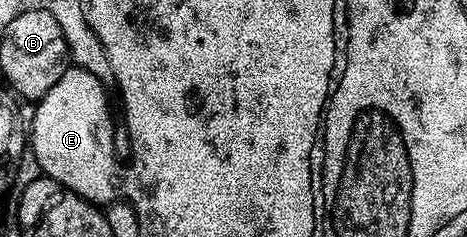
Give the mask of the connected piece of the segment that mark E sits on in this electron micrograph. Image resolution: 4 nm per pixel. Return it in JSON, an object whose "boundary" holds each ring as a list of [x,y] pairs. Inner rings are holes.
{"boundary":[[[69,65],[61,78],[34,106],[35,113],[29,123],[29,151],[33,153],[40,171],[46,178],[53,179],[77,193],[87,202],[104,205],[117,195],[117,157],[115,155],[115,133],[109,111],[104,80],[88,70]]]}

